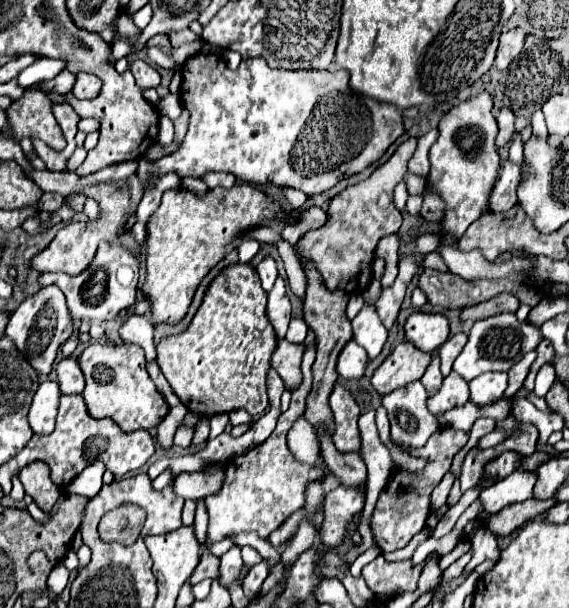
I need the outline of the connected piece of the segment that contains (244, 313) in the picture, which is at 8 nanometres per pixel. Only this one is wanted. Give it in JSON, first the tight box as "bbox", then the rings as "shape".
{"bbox":[157,265,277,417],"shape":[[[231,265],[219,273],[219,277],[207,289],[207,295],[201,303],[201,309],[193,317],[189,331],[181,335],[167,337],[157,345],[157,363],[173,387],[175,395],[197,417],[213,417],[221,413],[231,413],[245,409],[249,415],[259,415],[267,409],[267,375],[269,359],[277,345],[275,329],[271,327],[267,313],[267,293],[261,287],[259,275],[251,265]]]}

